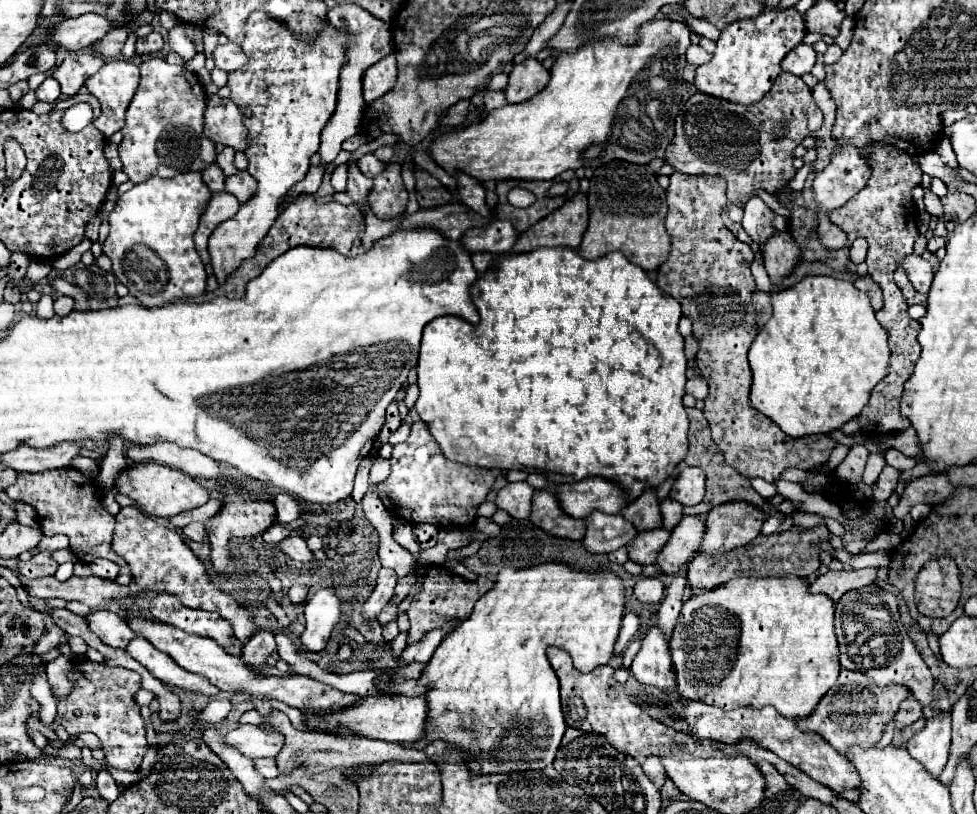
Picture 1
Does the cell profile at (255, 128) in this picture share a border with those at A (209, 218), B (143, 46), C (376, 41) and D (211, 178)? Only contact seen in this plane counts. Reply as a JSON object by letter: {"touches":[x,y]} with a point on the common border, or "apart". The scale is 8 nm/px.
{"A":{"touches":[214,230]},"B":"apart","C":{"touches":[339,79]},"D":"apart"}

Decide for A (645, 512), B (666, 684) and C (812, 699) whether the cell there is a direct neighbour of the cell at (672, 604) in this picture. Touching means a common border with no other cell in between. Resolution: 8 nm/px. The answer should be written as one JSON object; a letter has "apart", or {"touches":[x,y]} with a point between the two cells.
{"A":"apart","B":{"touches":[662,634]},"C":{"touches":[676,622]}}

